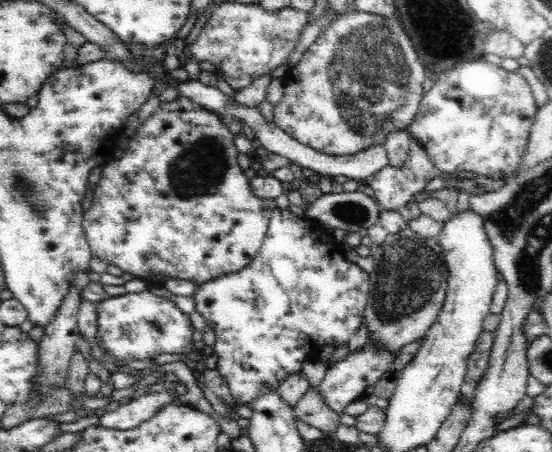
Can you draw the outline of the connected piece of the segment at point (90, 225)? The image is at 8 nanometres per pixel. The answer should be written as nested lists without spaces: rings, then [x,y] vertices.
[[[180,95],[171,102],[161,102],[158,109],[138,126],[124,155],[119,159],[109,159],[101,167],[100,180],[93,190],[92,207],[84,213],[82,223],[92,256],[98,257],[108,264],[117,265],[123,272],[131,273],[134,277],[153,286],[164,286],[164,281],[168,278],[204,284],[206,281],[212,281],[217,277],[245,268],[260,253],[271,214],[274,209],[277,209],[277,205],[274,200],[258,198],[252,192],[248,177],[237,163],[238,154],[239,152],[234,146],[234,134],[228,130],[227,120],[223,116],[205,110],[199,103]]]

